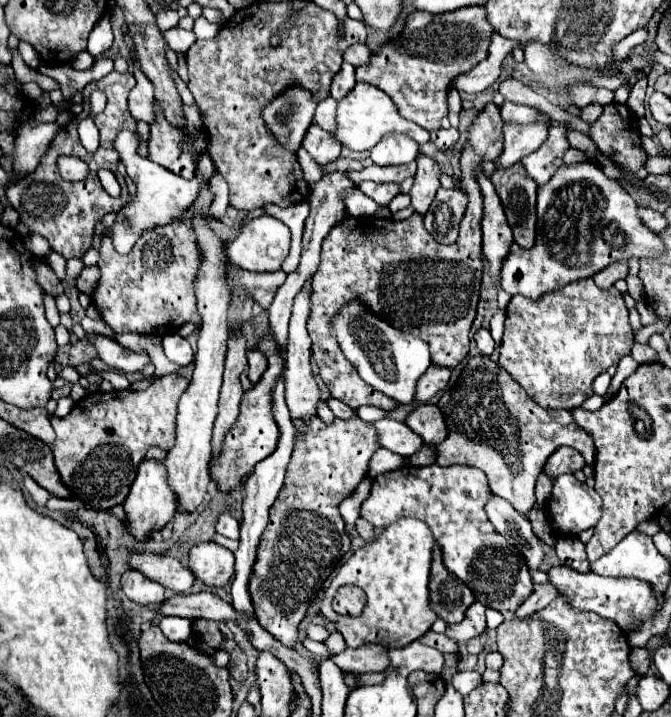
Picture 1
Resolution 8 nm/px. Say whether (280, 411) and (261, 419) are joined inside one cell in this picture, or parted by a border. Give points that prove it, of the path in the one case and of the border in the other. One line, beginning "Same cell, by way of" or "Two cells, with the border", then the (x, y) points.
Two cells, with the border (244, 483), (253, 473), (255, 464), (270, 456), (277, 449), (279, 427), (272, 415), (271, 398), (272, 389), (275, 387), (277, 378), (284, 371)

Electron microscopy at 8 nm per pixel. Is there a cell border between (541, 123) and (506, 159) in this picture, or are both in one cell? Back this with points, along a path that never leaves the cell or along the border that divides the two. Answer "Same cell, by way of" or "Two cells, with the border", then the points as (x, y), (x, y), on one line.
Same cell, by way of (524, 140)

